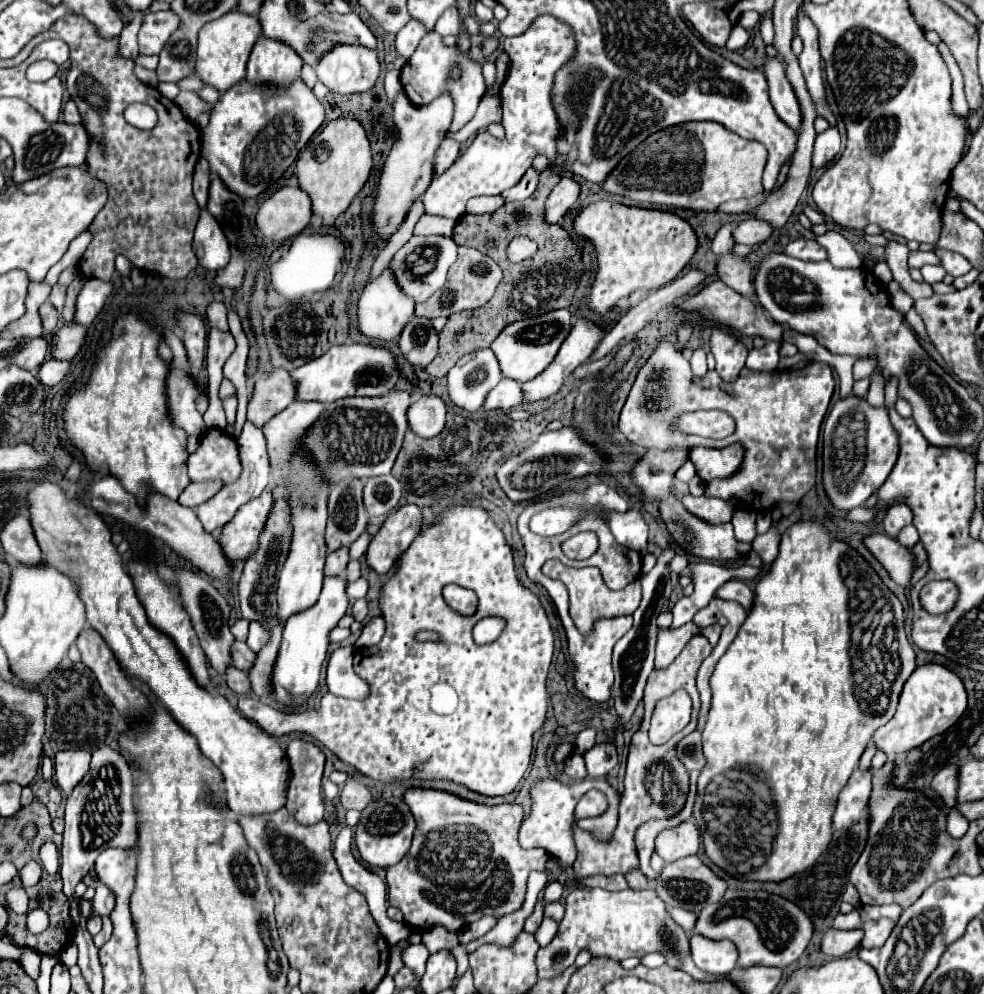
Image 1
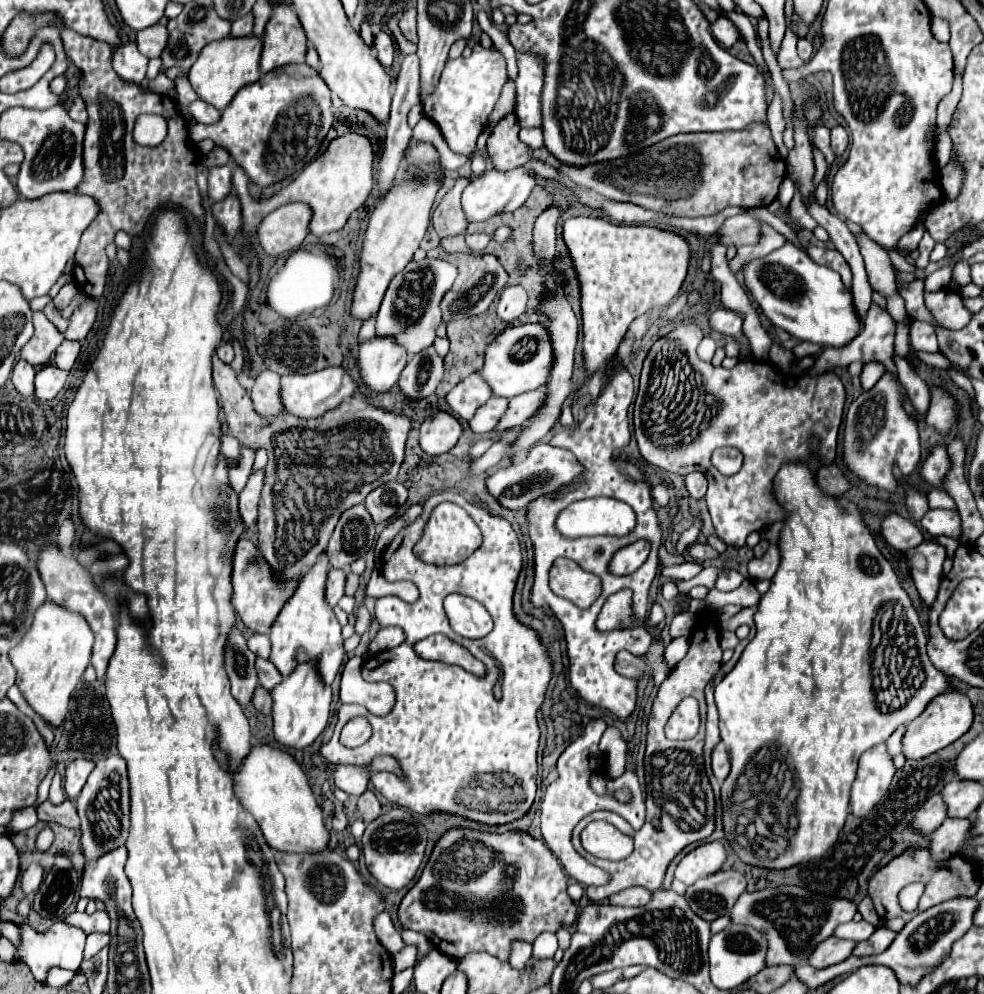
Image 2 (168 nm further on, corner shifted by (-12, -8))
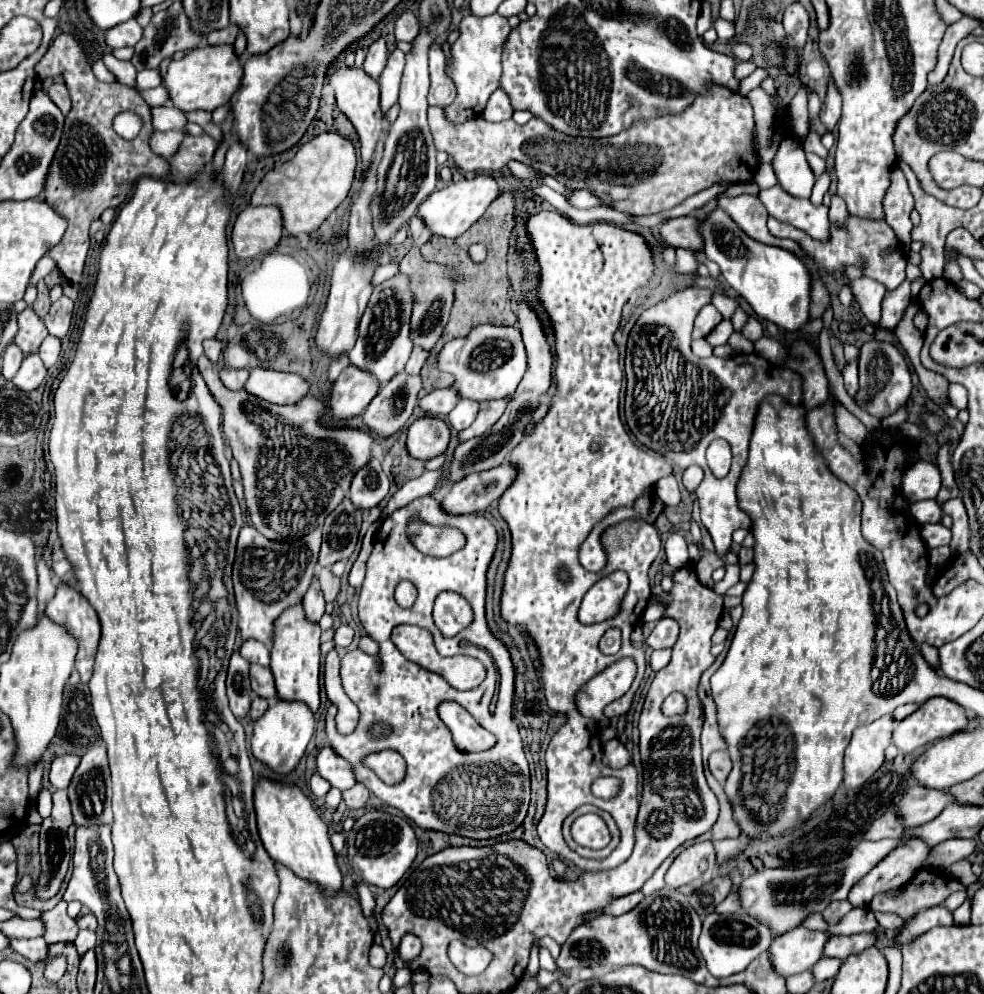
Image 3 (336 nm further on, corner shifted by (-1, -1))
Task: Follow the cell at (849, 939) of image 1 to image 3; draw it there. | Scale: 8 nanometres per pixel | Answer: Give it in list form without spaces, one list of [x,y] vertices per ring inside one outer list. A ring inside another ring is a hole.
[[[796,927],[772,941],[768,949],[772,965],[782,977],[808,971],[822,957],[826,941],[828,935],[824,931]]]

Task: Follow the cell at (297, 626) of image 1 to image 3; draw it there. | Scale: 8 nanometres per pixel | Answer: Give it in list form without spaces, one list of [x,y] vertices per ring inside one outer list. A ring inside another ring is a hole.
[[[276,699],[276,703],[270,705],[268,711],[254,723],[252,753],[270,769],[278,773],[288,773],[296,767],[300,757],[304,755],[306,745],[314,733],[314,727],[316,727],[316,715],[308,711],[304,703],[286,703],[282,699]]]

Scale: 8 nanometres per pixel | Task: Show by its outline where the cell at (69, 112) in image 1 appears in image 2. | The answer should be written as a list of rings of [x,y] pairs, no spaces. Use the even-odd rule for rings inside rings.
[[[77,96],[73,102],[71,102],[71,106],[69,106],[69,116],[73,118],[73,120],[79,120],[81,124],[85,124],[87,122],[87,110],[85,110],[85,102]]]

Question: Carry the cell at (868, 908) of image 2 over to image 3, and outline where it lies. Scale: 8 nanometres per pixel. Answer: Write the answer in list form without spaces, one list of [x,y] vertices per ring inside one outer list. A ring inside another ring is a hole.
[[[906,837],[902,839],[888,857],[884,857],[868,875],[864,875],[850,891],[848,901],[852,907],[868,907],[876,893],[896,889],[904,885],[928,859],[930,847],[924,839]]]

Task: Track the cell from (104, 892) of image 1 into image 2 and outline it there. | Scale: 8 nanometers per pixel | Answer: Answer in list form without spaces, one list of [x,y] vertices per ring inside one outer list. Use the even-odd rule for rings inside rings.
[[[71,912],[63,918],[63,922],[67,926],[79,928],[85,934],[93,934],[93,932],[109,932],[109,918],[107,912],[95,912],[95,914],[85,914],[85,912]]]

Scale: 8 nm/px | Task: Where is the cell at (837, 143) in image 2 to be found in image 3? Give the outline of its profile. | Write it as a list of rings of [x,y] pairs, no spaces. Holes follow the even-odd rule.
[[[830,79],[830,87],[828,87],[828,97],[820,109],[820,123],[828,129],[828,133],[832,133],[832,129],[836,127],[838,119],[840,119],[840,107],[842,107],[842,99],[840,99],[840,93],[838,89],[834,87],[832,79]]]

